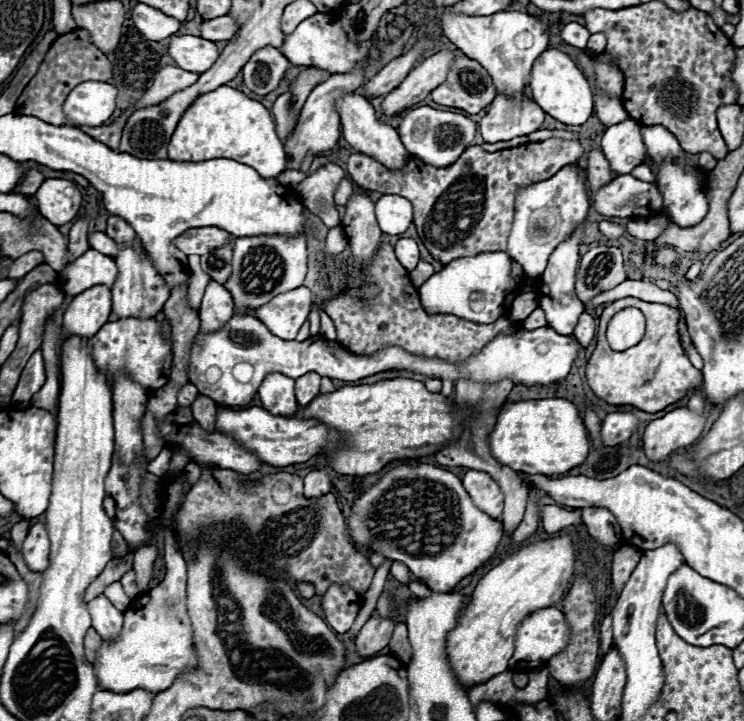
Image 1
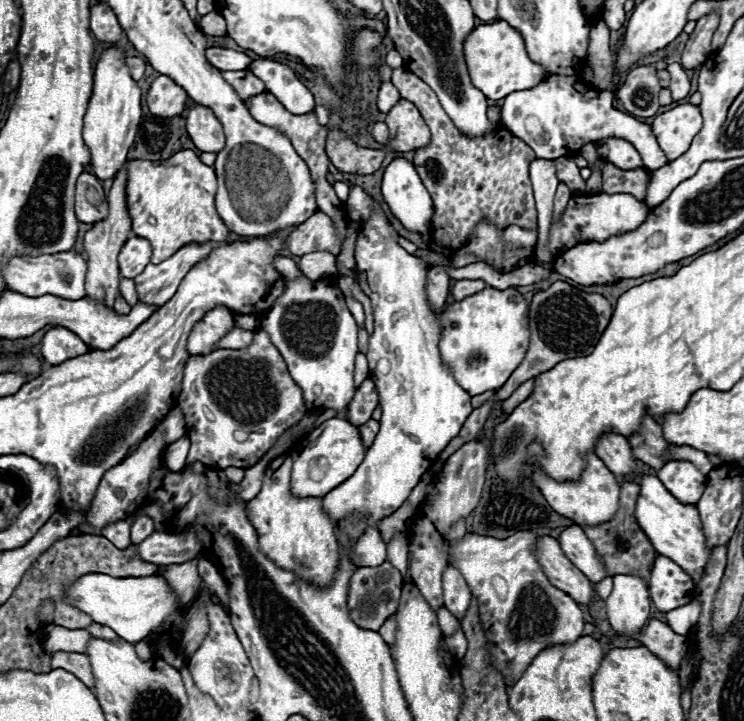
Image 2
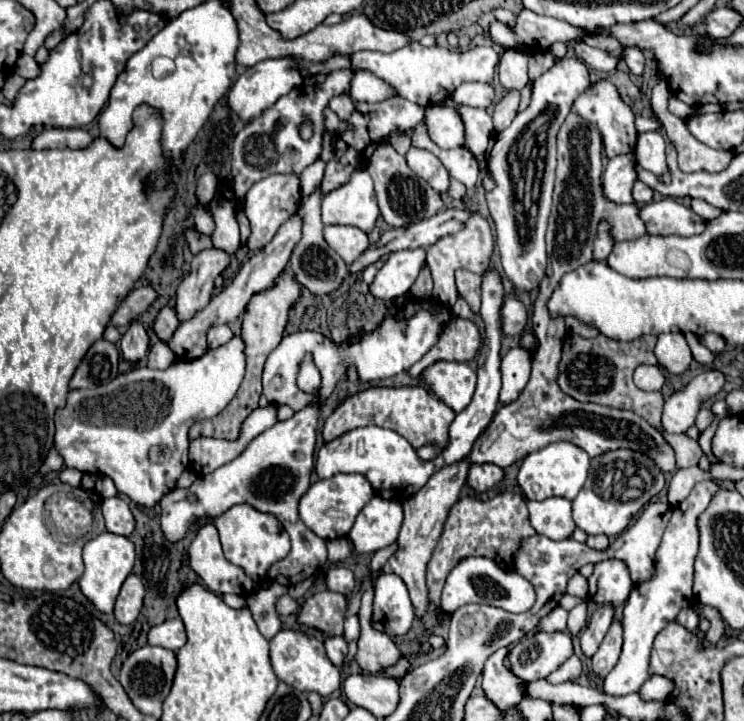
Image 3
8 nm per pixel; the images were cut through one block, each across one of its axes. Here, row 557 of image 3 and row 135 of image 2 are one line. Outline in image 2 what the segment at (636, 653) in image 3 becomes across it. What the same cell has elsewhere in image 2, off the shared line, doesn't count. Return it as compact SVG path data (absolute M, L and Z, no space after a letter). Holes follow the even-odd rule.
M694 104L676 106L664 114L658 114L652 128L666 158L676 160L690 148L694 136L702 128L700 108Z

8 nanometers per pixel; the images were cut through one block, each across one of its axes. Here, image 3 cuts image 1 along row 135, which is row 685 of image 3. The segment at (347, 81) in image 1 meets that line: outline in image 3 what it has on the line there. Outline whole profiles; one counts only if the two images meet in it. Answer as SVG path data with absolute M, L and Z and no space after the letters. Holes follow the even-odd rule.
M280 630L270 640L270 660L272 660L272 668L276 676L296 690L318 692L320 696L328 698L340 688L340 670L324 654L324 644L302 632Z

